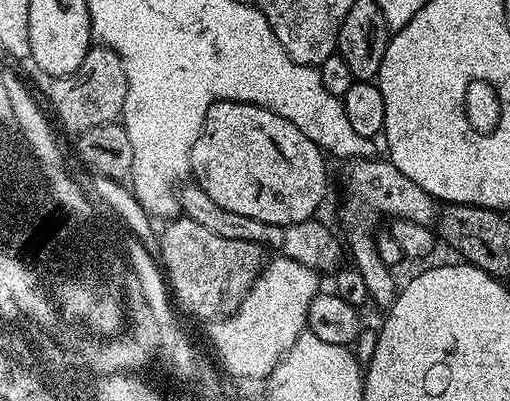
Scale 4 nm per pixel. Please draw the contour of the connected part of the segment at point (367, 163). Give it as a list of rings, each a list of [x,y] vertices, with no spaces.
[[[361,159],[351,162],[347,166],[348,182],[344,185],[344,193],[348,198],[344,205],[350,212],[344,217],[344,225],[348,228],[348,241],[346,237],[346,249],[352,252],[351,264],[366,279],[366,291],[374,306],[387,307],[396,302],[398,281],[391,277],[390,267],[382,263],[378,255],[374,229],[371,229],[372,220],[375,217],[388,217],[397,221],[413,221],[431,226],[438,217],[438,202],[431,197],[414,179],[406,179],[398,167],[394,167],[387,159]]]

